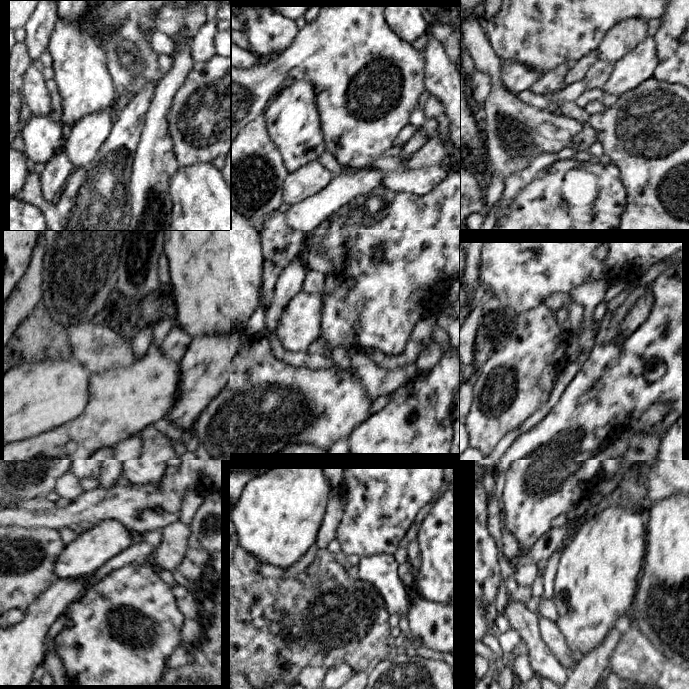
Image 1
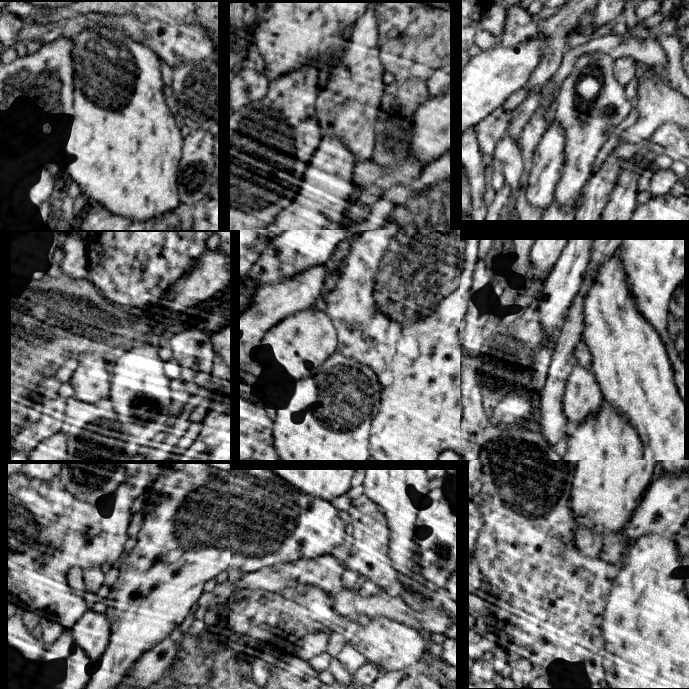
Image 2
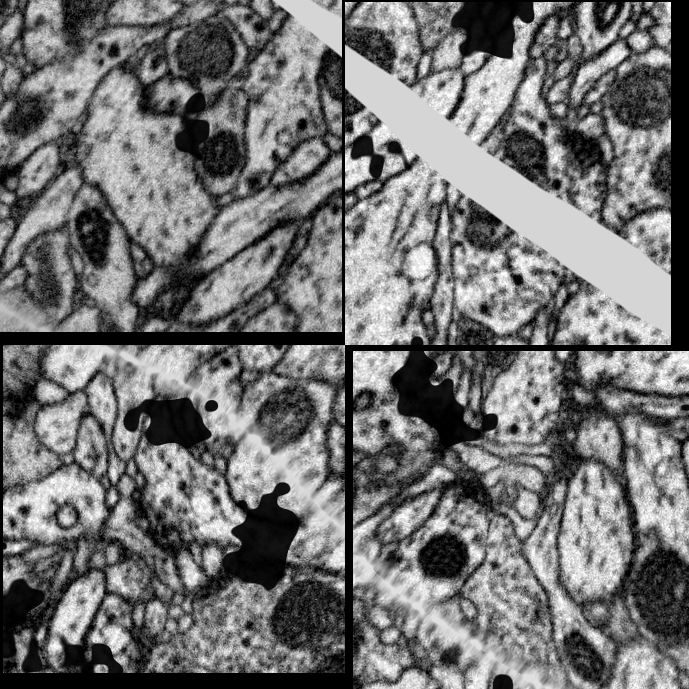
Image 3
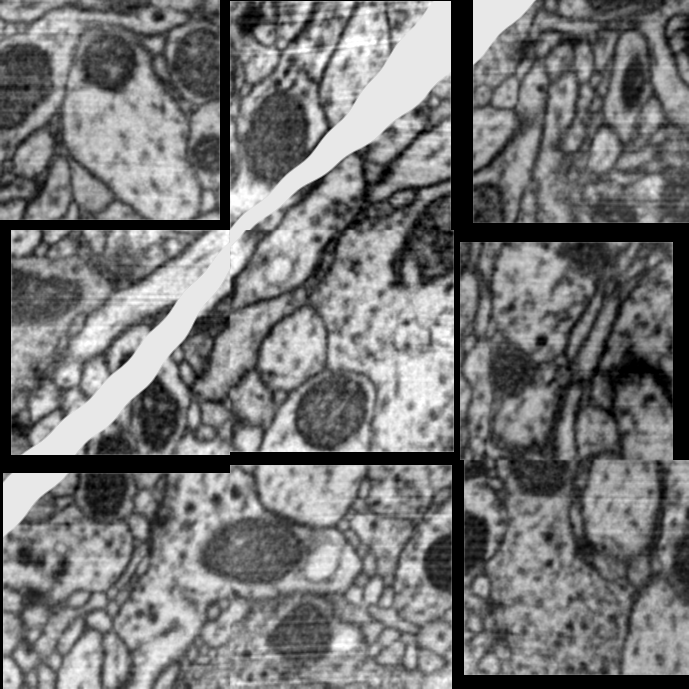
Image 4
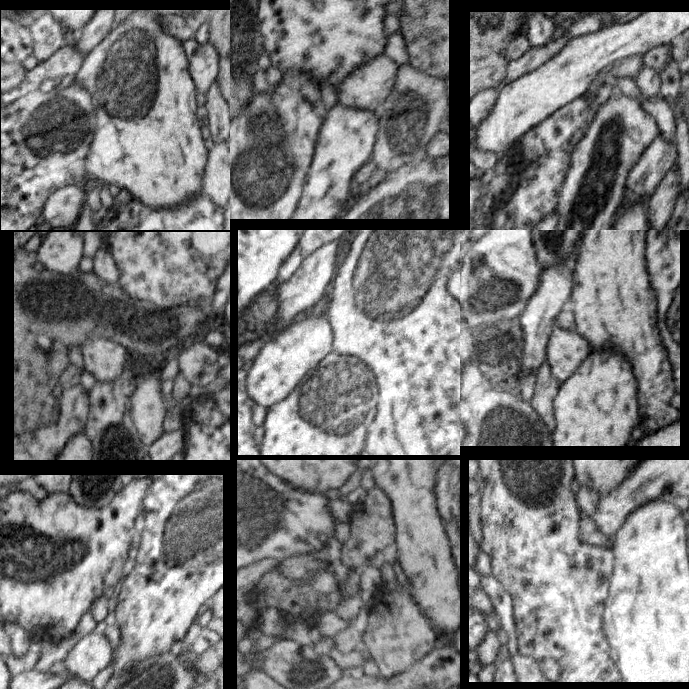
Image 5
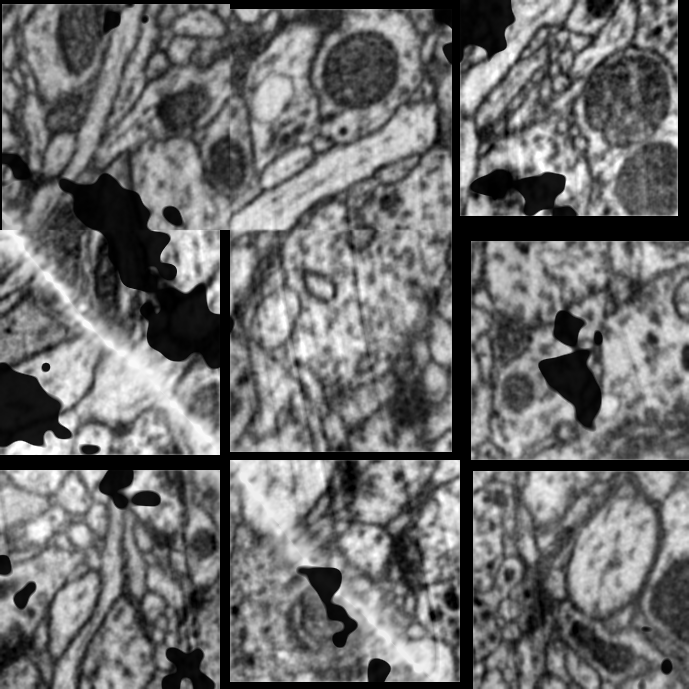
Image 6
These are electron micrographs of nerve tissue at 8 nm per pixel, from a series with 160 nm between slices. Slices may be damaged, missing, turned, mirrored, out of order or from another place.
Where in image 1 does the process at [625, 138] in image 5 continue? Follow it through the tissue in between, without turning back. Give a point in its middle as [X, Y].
[622, 38]

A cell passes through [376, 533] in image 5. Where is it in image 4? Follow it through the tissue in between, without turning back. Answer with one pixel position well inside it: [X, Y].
[385, 537]

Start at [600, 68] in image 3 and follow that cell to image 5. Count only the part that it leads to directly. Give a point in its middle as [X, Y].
[499, 272]

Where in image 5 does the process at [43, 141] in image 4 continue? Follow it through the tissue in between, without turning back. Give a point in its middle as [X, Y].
[63, 207]

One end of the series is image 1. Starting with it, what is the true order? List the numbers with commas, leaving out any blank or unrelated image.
1, 6, 3, 4, 2, 5

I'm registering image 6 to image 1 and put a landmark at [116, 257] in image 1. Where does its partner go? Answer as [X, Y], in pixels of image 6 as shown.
[90, 247]

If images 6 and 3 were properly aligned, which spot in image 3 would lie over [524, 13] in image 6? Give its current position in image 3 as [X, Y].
[539, 15]

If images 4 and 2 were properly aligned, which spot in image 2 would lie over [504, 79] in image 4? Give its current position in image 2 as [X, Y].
[445, 59]

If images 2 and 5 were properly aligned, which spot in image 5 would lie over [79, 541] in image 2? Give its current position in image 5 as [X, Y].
[82, 562]

